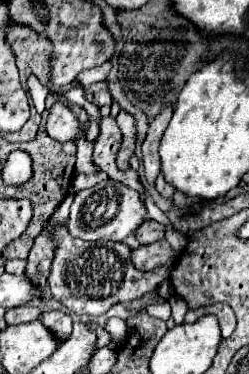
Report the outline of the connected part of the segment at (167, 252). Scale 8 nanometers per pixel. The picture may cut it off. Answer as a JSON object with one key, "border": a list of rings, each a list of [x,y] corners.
{"border":[[[157,240],[149,246],[141,246],[131,252],[131,262],[137,270],[153,270],[157,266],[171,266],[175,262],[175,252],[167,240]]]}

